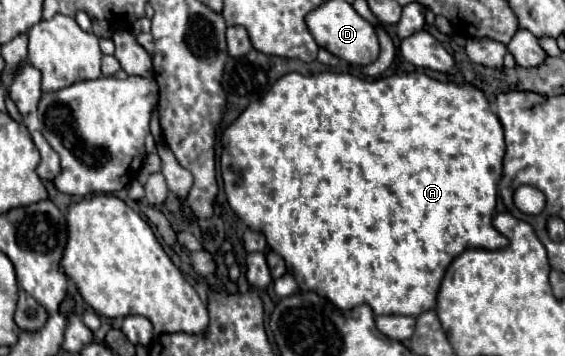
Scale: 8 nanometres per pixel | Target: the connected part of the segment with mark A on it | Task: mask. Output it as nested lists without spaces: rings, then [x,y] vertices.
[[[287,73],[271,87],[261,99],[253,101],[237,121],[223,133],[221,175],[231,209],[239,219],[255,229],[263,231],[269,247],[285,259],[287,271],[295,277],[301,291],[315,291],[317,295],[333,301],[339,309],[353,309],[357,305],[369,305],[375,315],[421,315],[437,305],[439,285],[451,261],[465,249],[501,249],[509,245],[495,227],[493,213],[497,205],[497,185],[503,175],[505,137],[499,117],[491,111],[491,105],[481,89],[471,83],[437,81],[425,73],[389,75],[381,79],[359,79],[351,73],[319,73],[307,77],[301,73]]]

